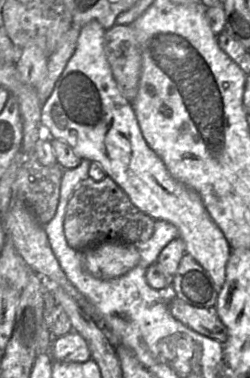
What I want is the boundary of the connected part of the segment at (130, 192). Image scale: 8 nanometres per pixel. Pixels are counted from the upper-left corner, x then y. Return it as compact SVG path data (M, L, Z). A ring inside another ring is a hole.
M96 20L81 28L73 56L56 82L50 97L42 105L41 123L46 127L51 139L64 141L80 158L97 162L140 211L156 221L164 220L173 224L185 243L186 253L209 273L215 285L221 289L226 279L226 266L232 248L221 229L211 219L199 194L172 177L164 162L144 139L131 103L122 95L113 78L105 54L105 31Z

